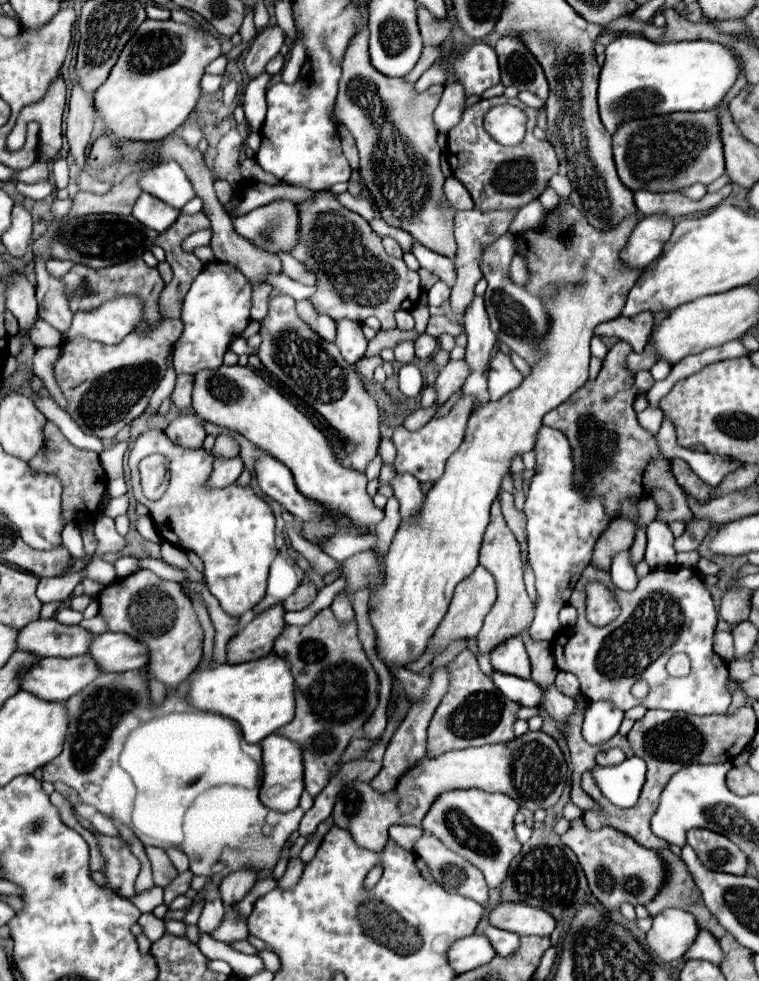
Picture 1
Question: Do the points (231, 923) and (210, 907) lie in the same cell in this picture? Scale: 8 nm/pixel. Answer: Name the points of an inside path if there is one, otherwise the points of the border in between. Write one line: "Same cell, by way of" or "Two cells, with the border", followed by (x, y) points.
Two cells, with the border (210, 935), (210, 932), (216, 930), (216, 928), (218, 928), (218, 926), (220, 926), (220, 924), (222, 923), (222, 918), (226, 913), (227, 907)

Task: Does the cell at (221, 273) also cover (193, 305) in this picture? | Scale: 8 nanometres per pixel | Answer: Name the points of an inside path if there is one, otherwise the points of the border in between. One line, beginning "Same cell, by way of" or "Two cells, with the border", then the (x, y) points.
Same cell, by way of (203, 302)

